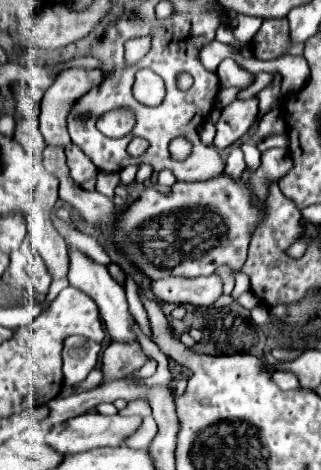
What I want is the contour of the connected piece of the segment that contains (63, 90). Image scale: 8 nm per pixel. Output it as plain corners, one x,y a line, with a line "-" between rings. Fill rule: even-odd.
68,68
66,72
62,72
58,76
58,80
46,90
40,105
39,129
48,145
64,148
70,142
68,114
72,112
72,108
80,100
80,96
84,96
92,88
98,88
102,82
104,82
104,72
98,68
94,68
94,70
90,70
90,68

